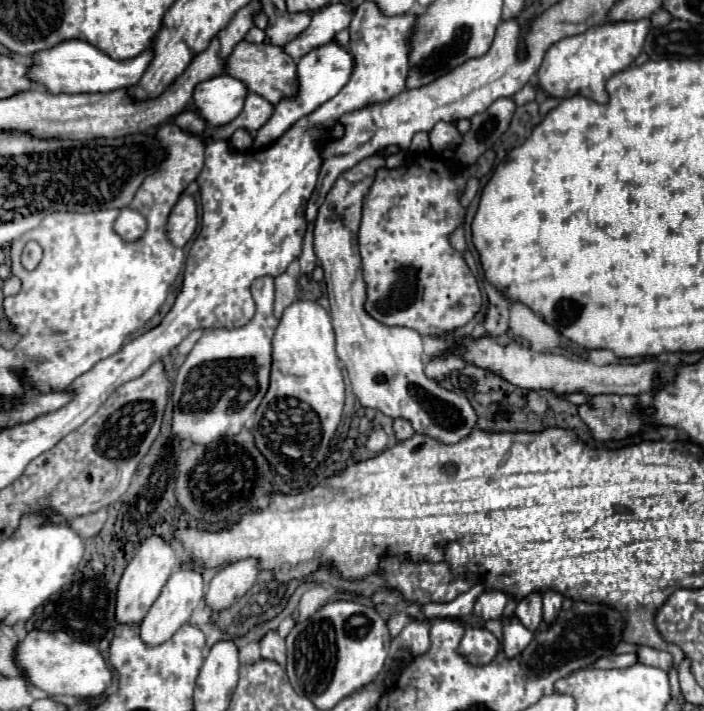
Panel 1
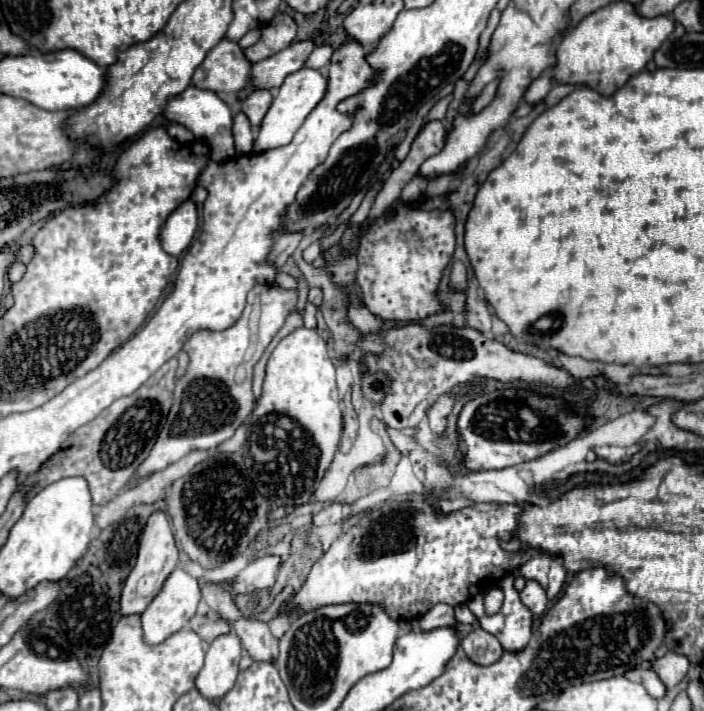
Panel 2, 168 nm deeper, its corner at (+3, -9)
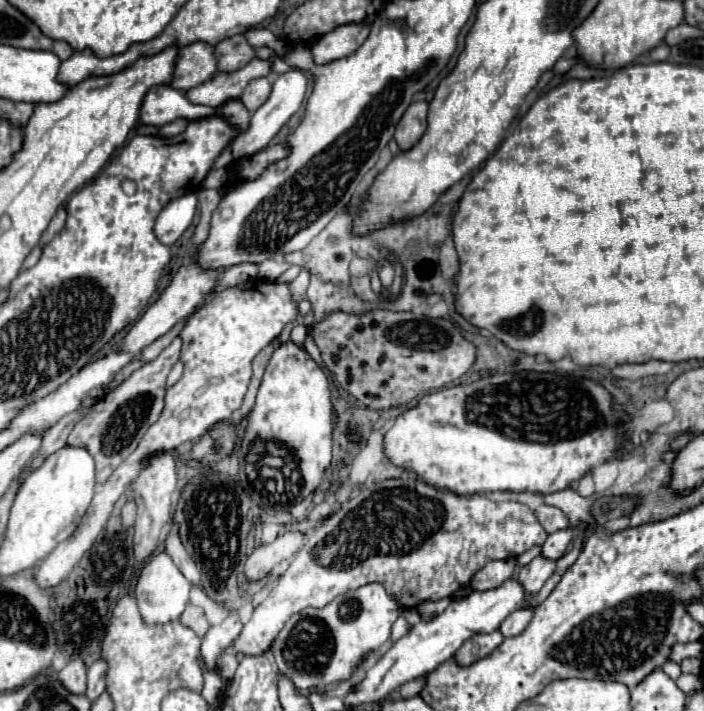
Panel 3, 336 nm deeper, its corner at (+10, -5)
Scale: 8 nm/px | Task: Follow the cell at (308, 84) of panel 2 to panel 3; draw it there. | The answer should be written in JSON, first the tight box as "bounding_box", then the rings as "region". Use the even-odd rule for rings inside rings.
{"bounding_box":[231,69,307,159],"region":[[[291,69],[283,75],[279,75],[273,83],[273,91],[271,91],[269,99],[251,115],[249,127],[233,141],[233,145],[231,145],[233,159],[251,157],[251,155],[259,153],[263,147],[267,147],[269,141],[279,133],[279,129],[301,109],[301,103],[305,99],[305,91],[307,91],[307,79],[299,69]]]}

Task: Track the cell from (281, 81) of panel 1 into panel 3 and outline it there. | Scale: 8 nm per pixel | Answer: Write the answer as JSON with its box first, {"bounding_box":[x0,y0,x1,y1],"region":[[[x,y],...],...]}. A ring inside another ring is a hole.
{"bounding_box":[169,41,217,89],"region":[[[201,41],[177,49],[175,71],[169,81],[173,89],[193,89],[199,83],[209,81],[217,73],[217,61],[213,57],[213,47]]]}

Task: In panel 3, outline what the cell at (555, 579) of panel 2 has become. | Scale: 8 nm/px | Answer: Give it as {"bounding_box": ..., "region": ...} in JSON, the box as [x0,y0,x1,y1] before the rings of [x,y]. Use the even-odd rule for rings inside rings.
{"bounding_box":[541,527,573,561],"region":[[[573,527],[551,533],[551,535],[547,537],[547,541],[543,543],[541,555],[543,555],[543,557],[549,557],[549,559],[553,559],[553,561],[557,561],[557,559],[567,551],[571,539],[573,539]]]}

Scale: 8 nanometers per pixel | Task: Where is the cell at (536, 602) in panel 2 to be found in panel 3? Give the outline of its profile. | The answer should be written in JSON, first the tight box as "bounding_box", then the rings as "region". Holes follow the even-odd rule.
{"bounding_box":[517,555,557,593],"region":[[[539,555],[529,565],[523,565],[519,569],[517,579],[525,581],[525,589],[529,589],[529,593],[539,593],[539,589],[545,585],[545,581],[553,575],[555,565],[557,565],[555,561]]]}

